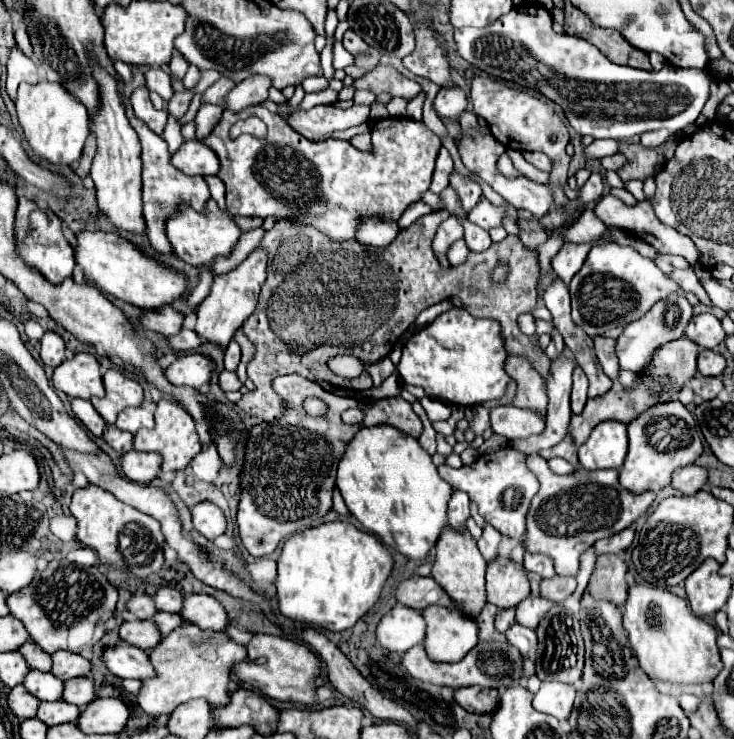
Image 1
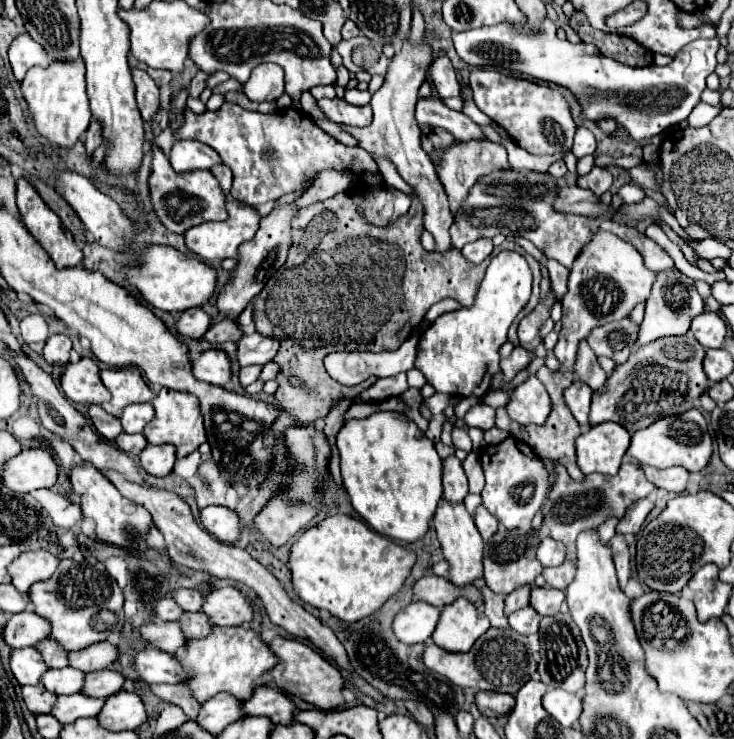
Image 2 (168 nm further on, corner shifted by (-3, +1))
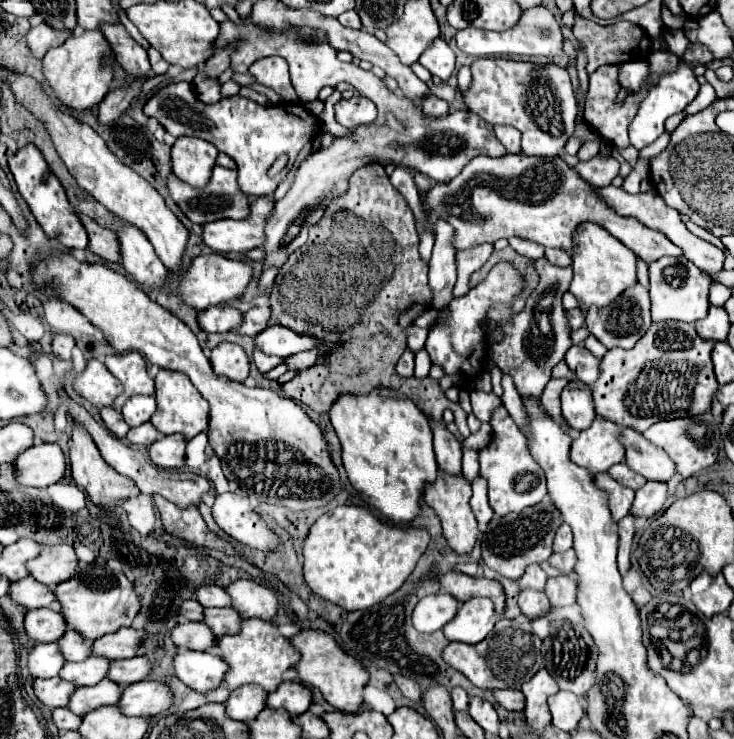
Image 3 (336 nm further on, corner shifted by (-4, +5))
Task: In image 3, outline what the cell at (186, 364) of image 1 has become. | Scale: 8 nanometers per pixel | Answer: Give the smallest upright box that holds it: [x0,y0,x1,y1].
[211,342,249,382]

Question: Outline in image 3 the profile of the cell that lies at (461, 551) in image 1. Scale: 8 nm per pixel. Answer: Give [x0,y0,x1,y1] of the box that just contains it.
[423,470,479,554]

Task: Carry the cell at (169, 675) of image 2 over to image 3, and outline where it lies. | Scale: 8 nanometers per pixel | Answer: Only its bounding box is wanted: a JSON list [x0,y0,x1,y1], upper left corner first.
[173,650,225,692]

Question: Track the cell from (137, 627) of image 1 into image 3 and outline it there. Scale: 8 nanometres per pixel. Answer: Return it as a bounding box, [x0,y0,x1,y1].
[171,622,215,650]

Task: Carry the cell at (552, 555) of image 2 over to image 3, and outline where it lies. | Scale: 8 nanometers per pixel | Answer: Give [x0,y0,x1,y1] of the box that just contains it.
[553,524,573,552]

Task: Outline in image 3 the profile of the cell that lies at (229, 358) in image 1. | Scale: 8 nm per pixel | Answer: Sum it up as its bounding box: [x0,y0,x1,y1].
[255,326,317,356]

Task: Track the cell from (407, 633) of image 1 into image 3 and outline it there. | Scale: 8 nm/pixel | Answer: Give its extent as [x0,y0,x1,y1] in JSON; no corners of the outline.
[413,592,459,632]

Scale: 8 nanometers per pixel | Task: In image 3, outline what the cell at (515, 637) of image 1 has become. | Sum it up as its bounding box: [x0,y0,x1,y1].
[519,590,549,620]

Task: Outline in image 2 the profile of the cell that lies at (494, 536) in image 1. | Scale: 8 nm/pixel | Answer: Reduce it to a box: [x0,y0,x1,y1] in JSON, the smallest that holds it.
[474,504,498,542]

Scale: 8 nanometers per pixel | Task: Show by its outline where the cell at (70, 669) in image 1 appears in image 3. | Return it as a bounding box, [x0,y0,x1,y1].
[91,628,145,660]

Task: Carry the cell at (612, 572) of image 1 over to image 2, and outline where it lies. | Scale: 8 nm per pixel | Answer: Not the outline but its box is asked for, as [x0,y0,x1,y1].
[608,534,630,588]

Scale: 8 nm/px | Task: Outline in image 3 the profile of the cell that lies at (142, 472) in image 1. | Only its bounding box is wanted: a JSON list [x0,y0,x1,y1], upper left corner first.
[149,434,185,468]

